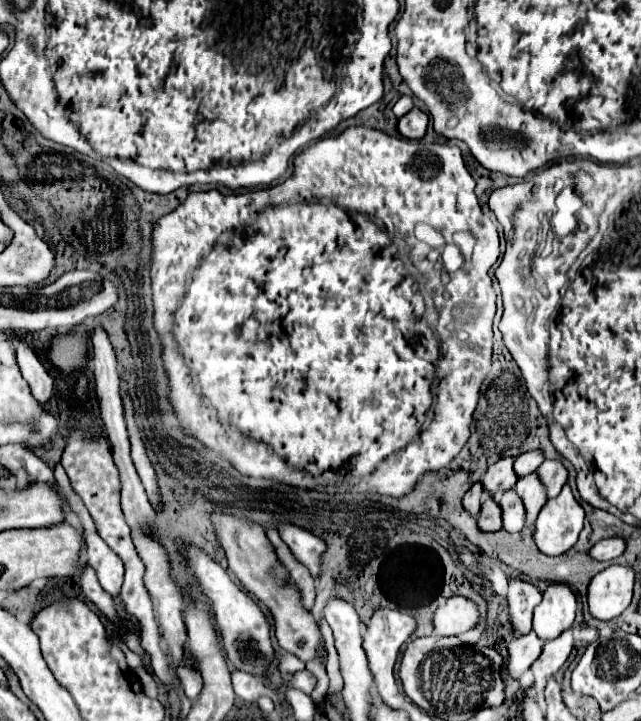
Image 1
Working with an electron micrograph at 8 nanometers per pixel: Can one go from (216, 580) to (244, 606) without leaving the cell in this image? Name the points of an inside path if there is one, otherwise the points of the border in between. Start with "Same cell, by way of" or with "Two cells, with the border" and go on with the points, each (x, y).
Same cell, by way of (228, 597)

